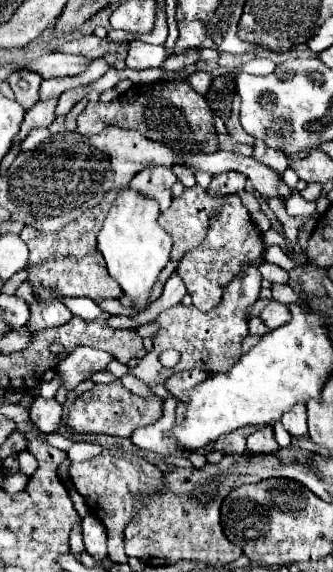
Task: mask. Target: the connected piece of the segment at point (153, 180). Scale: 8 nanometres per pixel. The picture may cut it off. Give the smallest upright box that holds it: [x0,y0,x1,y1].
[130,166,176,210]

